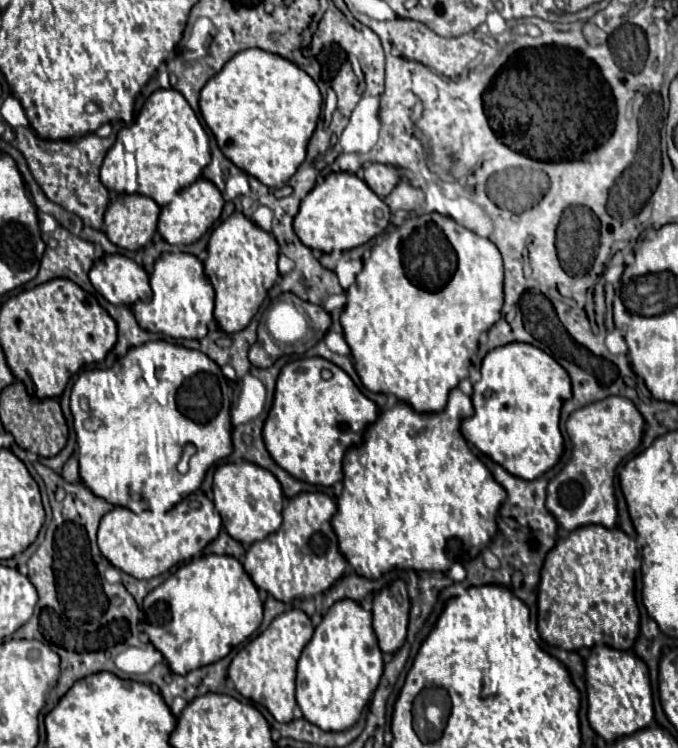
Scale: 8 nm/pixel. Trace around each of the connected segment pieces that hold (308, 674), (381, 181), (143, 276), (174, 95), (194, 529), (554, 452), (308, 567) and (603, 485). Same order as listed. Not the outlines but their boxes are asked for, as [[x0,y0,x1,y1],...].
[[297,599,383,731],[365,163,401,199],[89,253,151,305],[101,89,211,205],[97,489,221,579],[461,343,571,479],[245,491,347,603],[547,395,645,531]]

